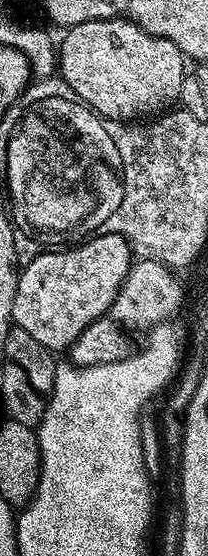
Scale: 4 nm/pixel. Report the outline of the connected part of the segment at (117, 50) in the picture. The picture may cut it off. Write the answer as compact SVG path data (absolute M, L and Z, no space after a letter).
M112 18L110 20L90 20L89 22L81 22L80 24L70 25L66 29L67 32L63 36L63 44L58 45L57 48L57 68L61 73L61 79L72 88L77 96L85 103L94 109L99 116L105 117L107 120L122 120L124 122L137 122L146 118L151 118L165 111L168 111L177 101L181 94L181 86L183 85L183 78L185 69L185 57L183 51L177 46L173 46L173 42L169 42L165 38L157 38L153 34L149 34L145 30L141 30L141 26L137 26L135 21L130 18Z

